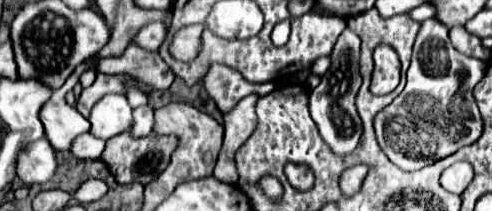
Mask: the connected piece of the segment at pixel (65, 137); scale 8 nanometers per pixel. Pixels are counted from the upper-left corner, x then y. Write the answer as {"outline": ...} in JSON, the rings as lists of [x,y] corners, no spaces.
{"outline":[[[96,61],[90,65],[78,65],[76,71],[66,79],[66,83],[60,89],[52,93],[52,97],[46,101],[46,105],[40,111],[40,121],[44,125],[46,139],[56,151],[70,149],[70,143],[78,135],[90,131],[90,121],[82,117],[82,113],[78,113],[76,107],[68,107],[68,103],[64,101],[64,95],[78,83],[78,77],[82,75],[82,71],[94,69],[94,67],[96,67]]]}

